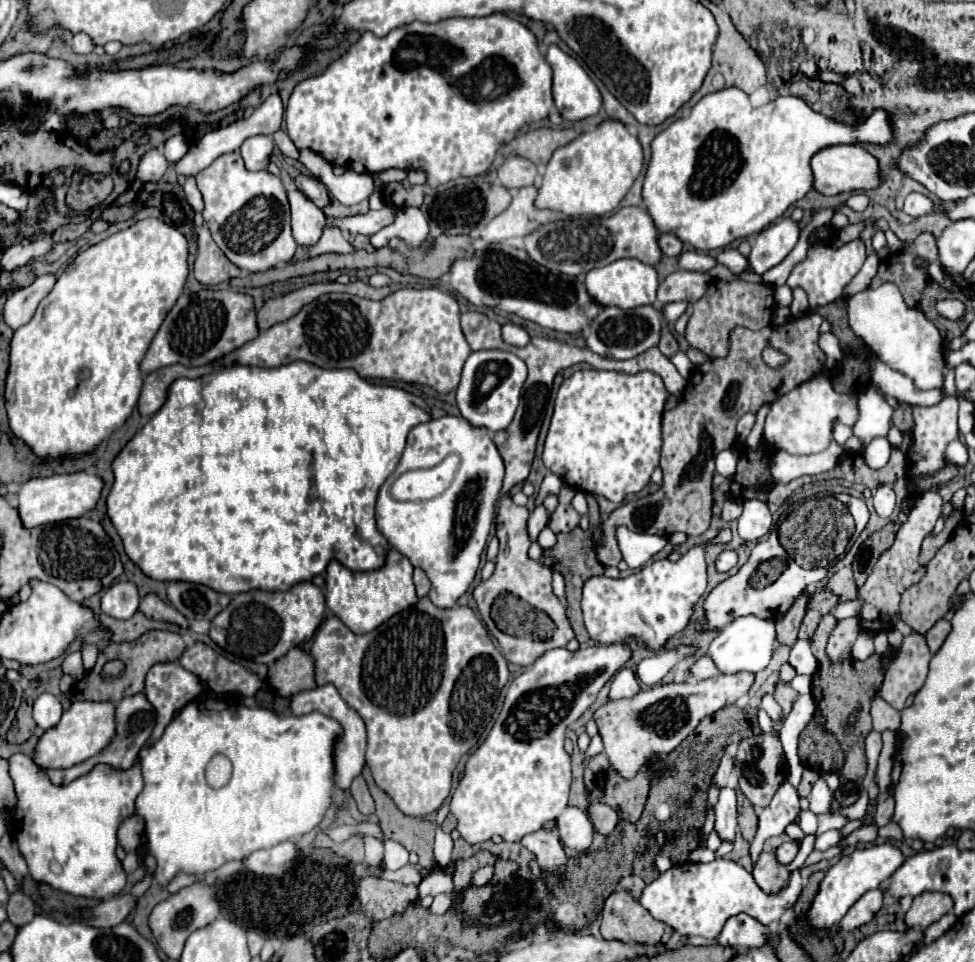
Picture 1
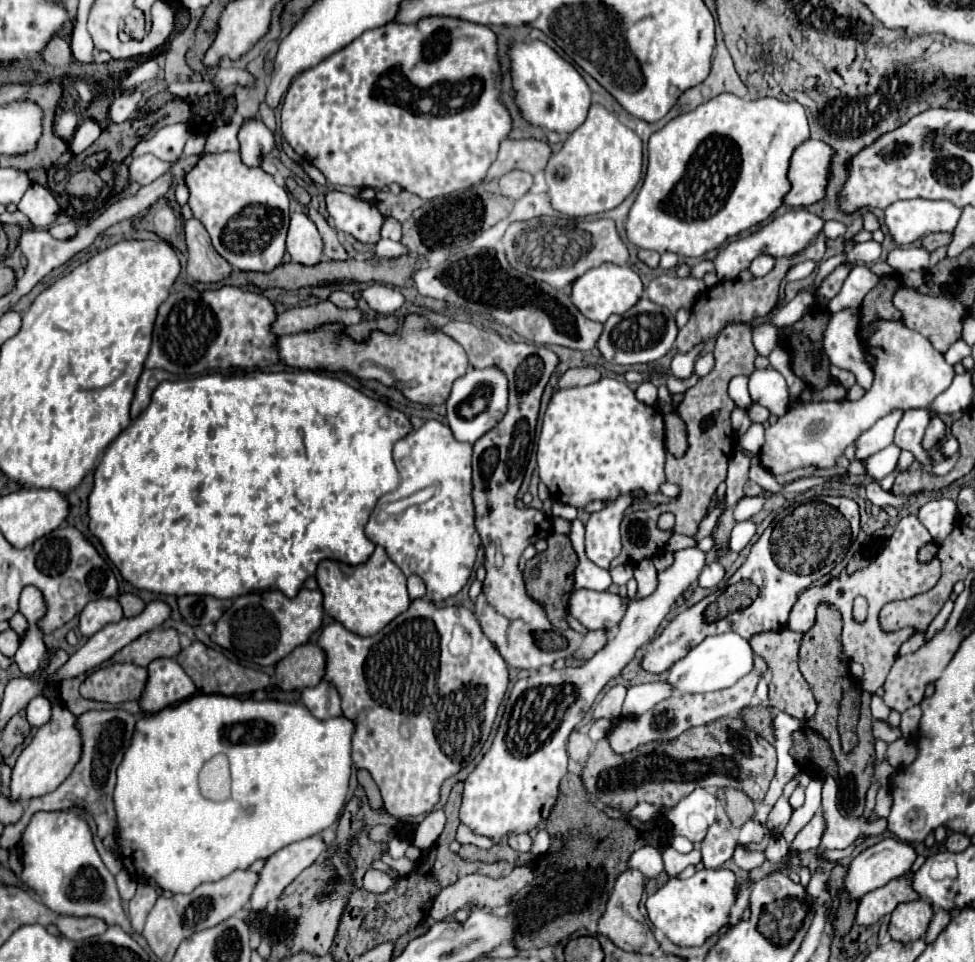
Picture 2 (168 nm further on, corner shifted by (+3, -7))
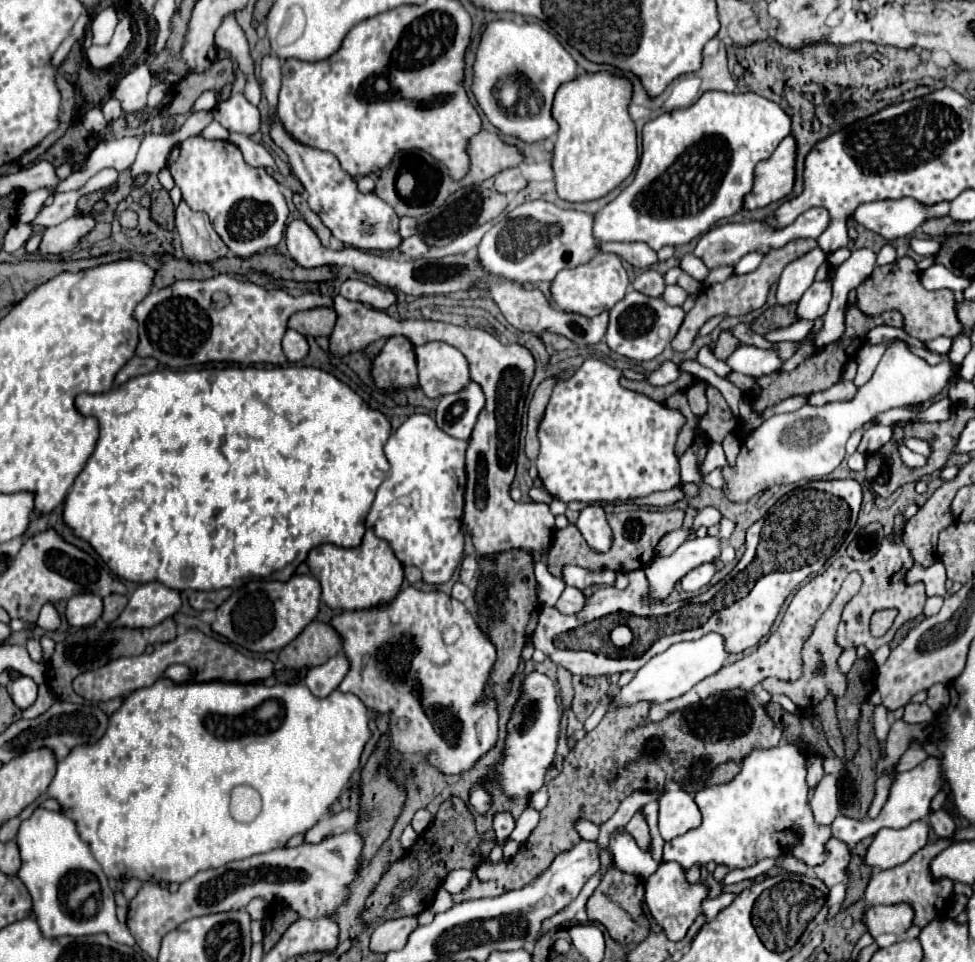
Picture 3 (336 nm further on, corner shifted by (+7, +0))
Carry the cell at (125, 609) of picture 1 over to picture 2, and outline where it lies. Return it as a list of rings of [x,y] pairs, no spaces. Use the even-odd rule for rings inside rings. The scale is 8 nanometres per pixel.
[[[103,597],[85,605],[85,609],[79,615],[79,631],[85,637],[91,637],[107,623],[117,623],[121,619],[123,619],[123,609],[117,603],[117,599]]]

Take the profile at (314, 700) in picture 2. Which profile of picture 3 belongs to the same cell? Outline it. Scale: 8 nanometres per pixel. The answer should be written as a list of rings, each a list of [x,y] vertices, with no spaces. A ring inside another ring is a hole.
[[[337,654],[331,660],[327,660],[325,664],[311,668],[305,676],[305,684],[313,696],[327,698],[333,690],[339,688],[347,670],[349,670],[347,658],[343,654]]]

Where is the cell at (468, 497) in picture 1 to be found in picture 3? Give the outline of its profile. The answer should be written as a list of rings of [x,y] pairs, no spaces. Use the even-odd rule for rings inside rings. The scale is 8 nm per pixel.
[[[413,414],[409,416],[387,440],[385,444],[385,456],[391,464],[389,478],[379,486],[377,498],[365,518],[365,528],[371,528],[377,538],[383,538],[389,542],[393,554],[403,566],[417,566],[423,572],[423,582],[427,584],[445,584],[451,580],[453,572],[463,560],[463,548],[465,548],[465,538],[463,538],[463,496],[465,496],[465,440],[457,440],[453,436],[447,436],[435,420],[427,414]],[[401,486],[411,486],[409,494],[401,494]],[[399,502],[409,502],[405,504],[405,510],[393,514],[393,506]]]

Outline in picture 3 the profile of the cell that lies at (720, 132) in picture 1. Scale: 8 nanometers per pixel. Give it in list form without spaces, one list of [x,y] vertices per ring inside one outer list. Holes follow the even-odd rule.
[[[705,92],[693,106],[689,108],[681,108],[681,110],[673,110],[673,112],[665,112],[655,120],[649,120],[643,126],[643,160],[639,162],[637,174],[633,178],[633,182],[613,200],[609,202],[601,212],[595,214],[595,238],[603,240],[603,242],[645,242],[649,244],[655,252],[661,250],[663,246],[683,246],[689,244],[693,238],[699,238],[701,234],[705,234],[709,228],[713,228],[721,218],[729,218],[735,216],[737,212],[741,212],[745,208],[745,196],[753,190],[753,178],[755,178],[755,166],[763,160],[769,160],[771,154],[775,152],[775,148],[779,146],[779,142],[791,134],[791,126],[793,126],[793,118],[789,112],[785,112],[777,102],[763,98],[755,92],[745,92],[745,94],[729,94],[729,92]]]

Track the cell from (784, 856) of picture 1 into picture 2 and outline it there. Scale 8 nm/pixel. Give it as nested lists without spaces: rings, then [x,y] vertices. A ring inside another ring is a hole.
[[[817,811],[817,813],[813,815],[813,819],[809,821],[809,825],[805,825],[805,827],[797,833],[797,837],[795,837],[793,843],[791,843],[791,849],[795,849],[795,851],[807,851],[809,847],[815,847],[815,849],[817,849],[819,843],[821,843],[823,833],[825,833],[823,811]]]

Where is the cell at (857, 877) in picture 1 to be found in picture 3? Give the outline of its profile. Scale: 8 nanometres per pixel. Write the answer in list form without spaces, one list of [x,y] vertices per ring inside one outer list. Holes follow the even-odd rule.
[[[915,822],[907,828],[883,828],[869,844],[863,862],[873,870],[887,870],[907,862],[917,850],[927,844],[927,822]]]

